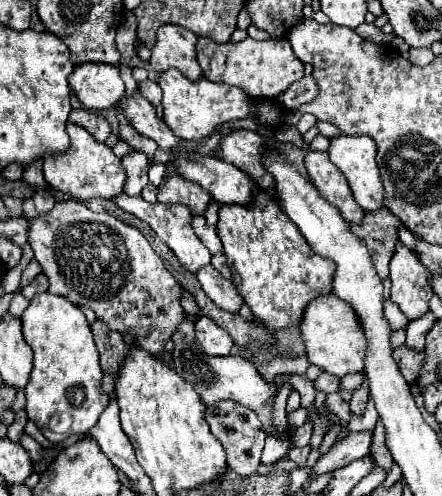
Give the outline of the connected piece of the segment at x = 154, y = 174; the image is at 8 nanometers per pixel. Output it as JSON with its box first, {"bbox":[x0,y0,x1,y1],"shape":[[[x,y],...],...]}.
{"bbox":[148,162,166,184],"shape":[[[162,162],[150,164],[150,168],[148,168],[148,178],[150,178],[152,184],[160,184],[160,182],[164,180],[164,174],[166,174],[166,164],[162,164]]]}

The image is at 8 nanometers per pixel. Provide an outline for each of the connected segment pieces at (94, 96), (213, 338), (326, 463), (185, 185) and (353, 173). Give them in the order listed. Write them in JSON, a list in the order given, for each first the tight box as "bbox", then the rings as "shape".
[{"bbox":[68,64,124,110],"shape":[[[78,64],[74,66],[68,82],[88,110],[108,110],[124,96],[120,70],[112,64]]]},{"bbox":[196,316,234,356],"shape":[[[200,316],[196,320],[196,340],[200,342],[202,350],[208,356],[228,356],[234,342],[228,336],[228,332],[220,326],[216,326],[210,318]]]},{"bbox":[310,432,372,480],"shape":[[[352,432],[318,458],[318,462],[310,468],[310,480],[326,472],[334,472],[342,466],[348,466],[358,458],[368,456],[370,444],[372,444],[372,432]]]},{"bbox":[158,176,212,214],"shape":[[[170,176],[158,186],[158,202],[186,204],[192,210],[192,214],[204,214],[210,200],[212,196],[202,186],[178,176]]]},{"bbox":[328,134,384,210],"shape":[[[364,134],[358,136],[334,136],[330,138],[330,148],[328,148],[330,160],[342,170],[342,174],[346,176],[352,192],[354,192],[354,200],[366,210],[376,210],[382,208],[382,198],[384,198],[384,188],[382,188],[382,180],[380,180],[380,170],[376,164],[376,142]]]}]

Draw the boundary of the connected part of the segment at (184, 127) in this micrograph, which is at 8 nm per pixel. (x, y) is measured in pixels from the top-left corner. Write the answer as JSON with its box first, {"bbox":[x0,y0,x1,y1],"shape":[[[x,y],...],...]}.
{"bbox":[158,68,256,140],"shape":[[[170,68],[164,74],[160,74],[158,86],[164,92],[164,96],[162,96],[164,122],[182,140],[202,140],[202,138],[210,136],[218,126],[222,126],[230,120],[250,118],[256,114],[252,98],[248,98],[240,88],[234,88],[228,84],[216,84],[206,78],[192,82],[184,74],[180,74],[180,70],[176,70],[176,68]]]}

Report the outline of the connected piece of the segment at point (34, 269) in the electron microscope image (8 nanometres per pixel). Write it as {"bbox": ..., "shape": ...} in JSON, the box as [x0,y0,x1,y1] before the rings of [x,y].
{"bbox":[20,258,42,288],"shape":[[[33,258],[22,273],[20,286],[23,288],[42,272],[40,264]]]}

